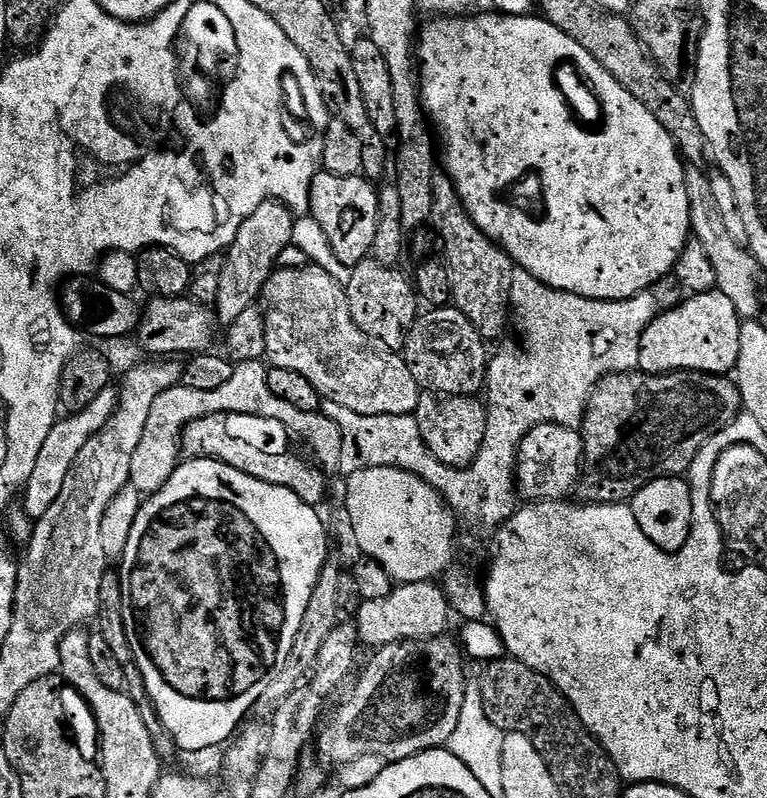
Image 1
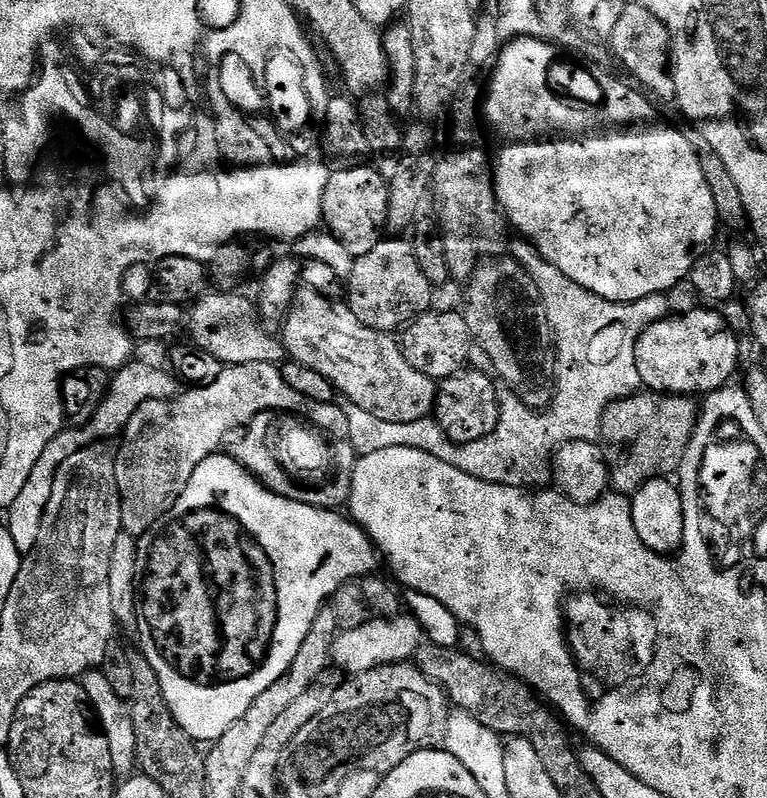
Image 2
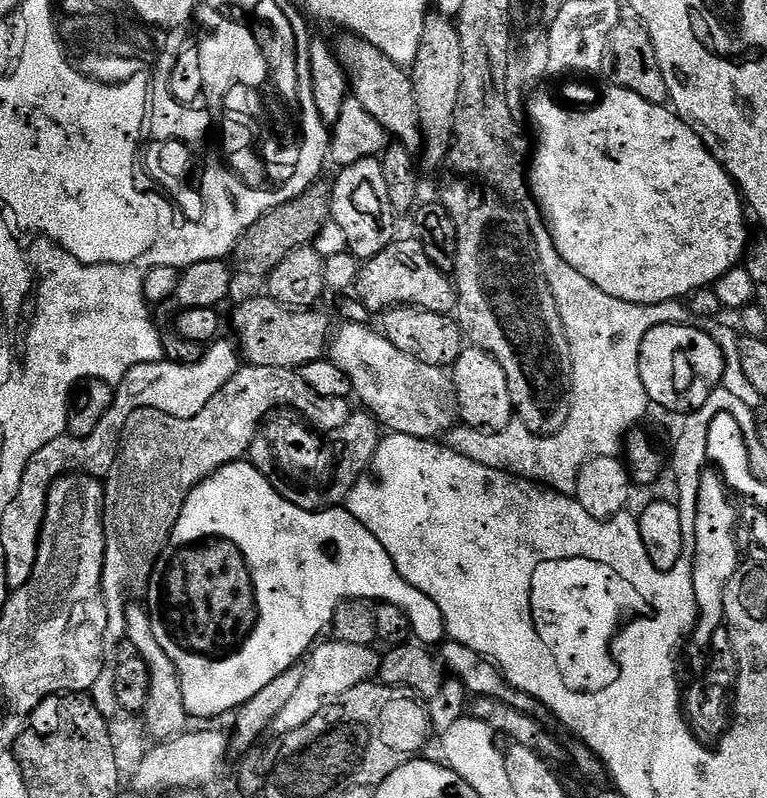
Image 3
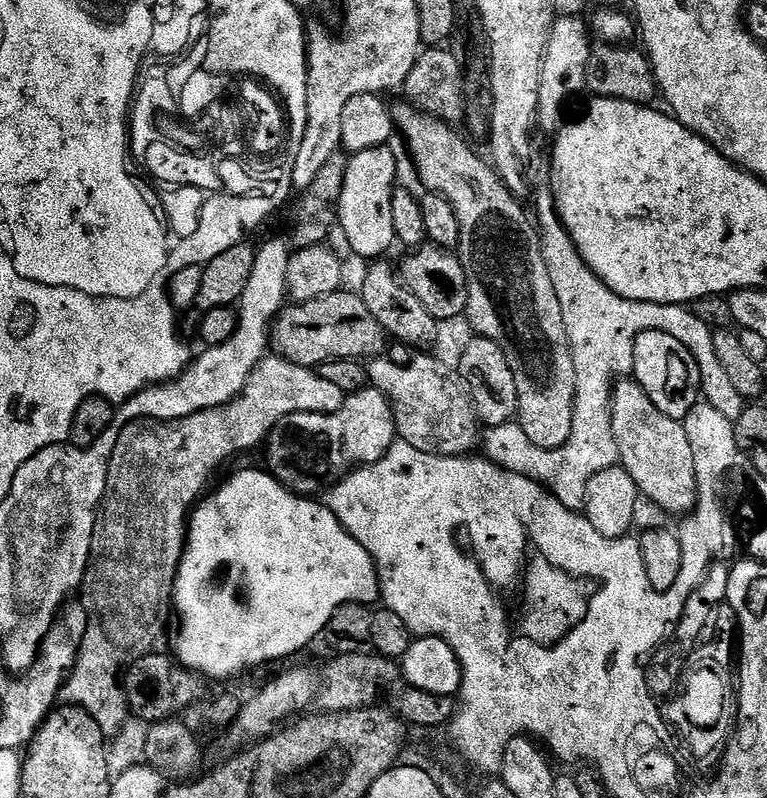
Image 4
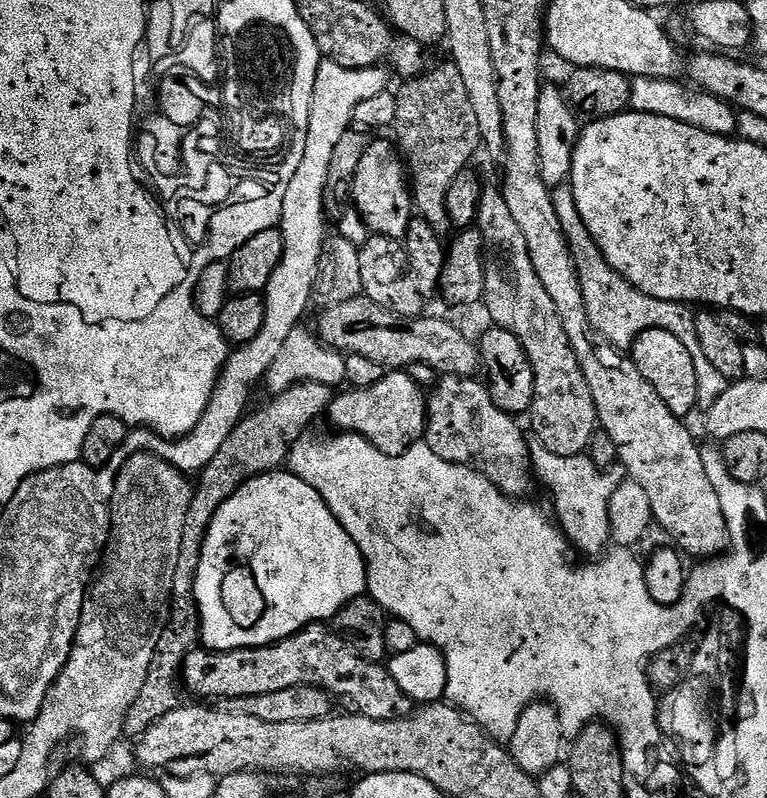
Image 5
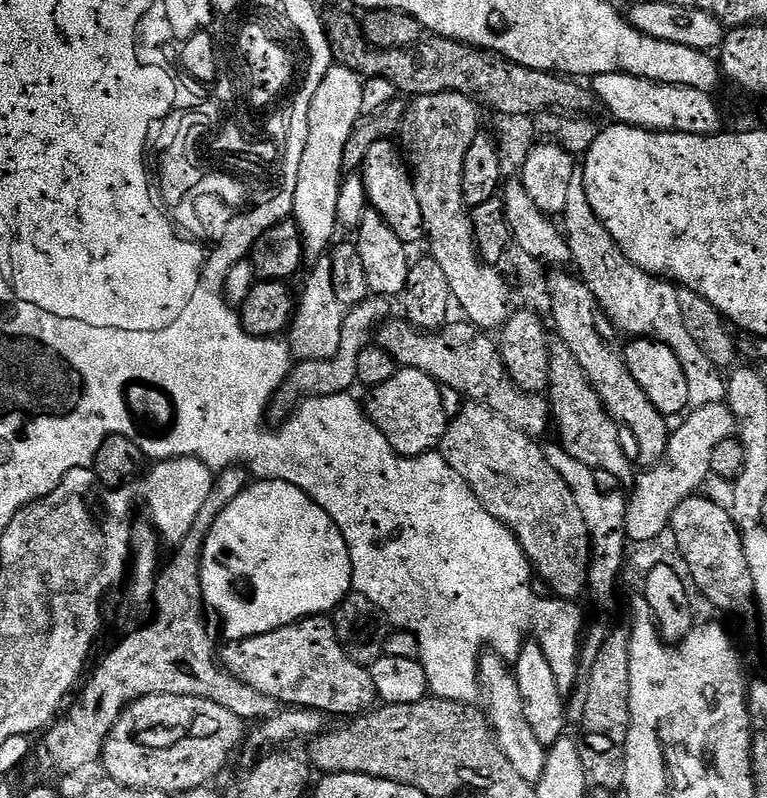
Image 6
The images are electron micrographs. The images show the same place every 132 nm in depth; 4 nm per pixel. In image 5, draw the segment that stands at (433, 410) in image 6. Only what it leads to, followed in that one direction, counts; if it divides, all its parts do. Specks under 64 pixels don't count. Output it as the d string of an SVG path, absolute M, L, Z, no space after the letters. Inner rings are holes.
M392 370L382 378L382 382L374 382L374 386L349 387L348 392L333 395L332 405L326 413L327 419L332 419L336 427L333 429L355 432L387 456L401 456L406 454L406 450L417 447L423 441L424 430L428 427L428 401L426 392L416 385L414 377L408 375L412 374Z

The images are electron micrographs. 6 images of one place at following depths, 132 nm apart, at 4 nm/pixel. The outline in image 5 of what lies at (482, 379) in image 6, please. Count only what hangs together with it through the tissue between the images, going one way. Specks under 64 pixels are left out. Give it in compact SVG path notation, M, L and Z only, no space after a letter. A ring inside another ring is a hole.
M363 295L350 302L329 304L317 322L315 331L321 344L341 354L357 352L362 358L378 362L386 370L408 370L411 364L425 364L445 376L475 377L481 371L480 349L460 328L436 316L395 316Z

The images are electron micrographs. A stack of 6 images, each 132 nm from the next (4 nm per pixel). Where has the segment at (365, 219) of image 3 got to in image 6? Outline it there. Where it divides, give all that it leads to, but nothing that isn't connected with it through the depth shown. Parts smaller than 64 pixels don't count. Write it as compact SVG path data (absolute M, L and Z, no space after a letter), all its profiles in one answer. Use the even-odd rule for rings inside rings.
M392 140L374 142L370 150L366 153L364 166L364 192L368 195L371 211L377 212L402 238L402 242L409 246L415 246L419 240L425 239L424 223L422 222L422 206L418 206L418 194L412 185L412 174L402 155L401 149Z

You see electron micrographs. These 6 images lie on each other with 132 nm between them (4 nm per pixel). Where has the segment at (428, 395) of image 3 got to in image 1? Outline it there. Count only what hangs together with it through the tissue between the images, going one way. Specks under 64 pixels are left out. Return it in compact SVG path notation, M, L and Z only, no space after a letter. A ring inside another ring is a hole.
M315 266L286 269L277 267L272 277L264 284L262 307L264 309L264 329L266 330L267 363L282 370L295 370L307 378L310 386L318 390L324 400L338 402L354 414L367 416L411 416L416 411L422 395L420 384L410 374L403 355L397 349L388 348L382 342L362 334L350 318L350 306L344 293L345 285L339 284L326 270Z

